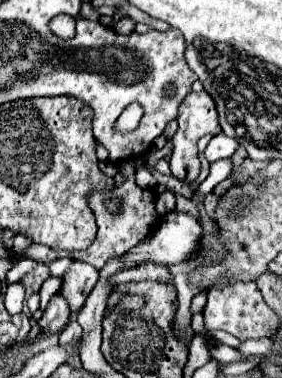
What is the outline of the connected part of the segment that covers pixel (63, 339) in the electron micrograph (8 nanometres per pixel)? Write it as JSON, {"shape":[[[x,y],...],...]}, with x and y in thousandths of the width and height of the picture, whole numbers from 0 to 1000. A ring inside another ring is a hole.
{"shape":[[[248,849],[234,870],[213,881],[213,913],[270,913],[270,902],[284,902],[284,886],[291,886],[284,860]]]}

